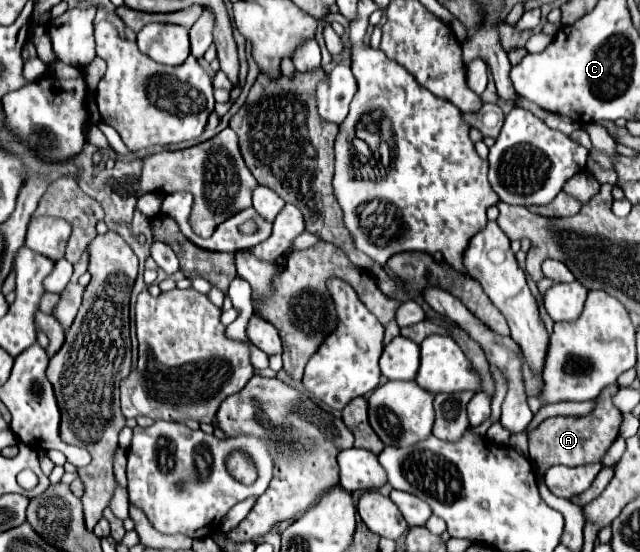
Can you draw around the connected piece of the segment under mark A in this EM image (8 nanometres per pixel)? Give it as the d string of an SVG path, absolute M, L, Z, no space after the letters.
M610 386L610 390L604 390L598 396L596 408L588 416L554 416L540 422L538 428L534 428L528 434L528 446L530 446L530 462L536 468L536 472L544 474L550 466L564 464L564 466L582 466L582 464L594 464L600 462L600 458L606 454L610 444L616 440L618 426L620 426L620 410L612 404L612 394L616 394L618 386Z

